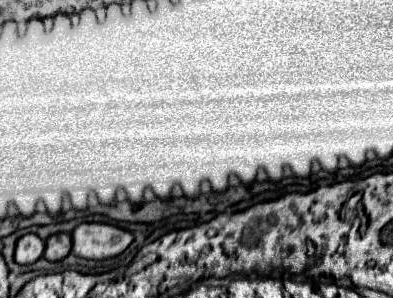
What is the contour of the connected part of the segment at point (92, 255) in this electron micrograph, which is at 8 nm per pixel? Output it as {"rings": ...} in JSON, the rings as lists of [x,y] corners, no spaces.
{"rings":[[[79,224],[73,232],[73,254],[87,260],[119,256],[133,242],[133,234],[113,224]]]}

